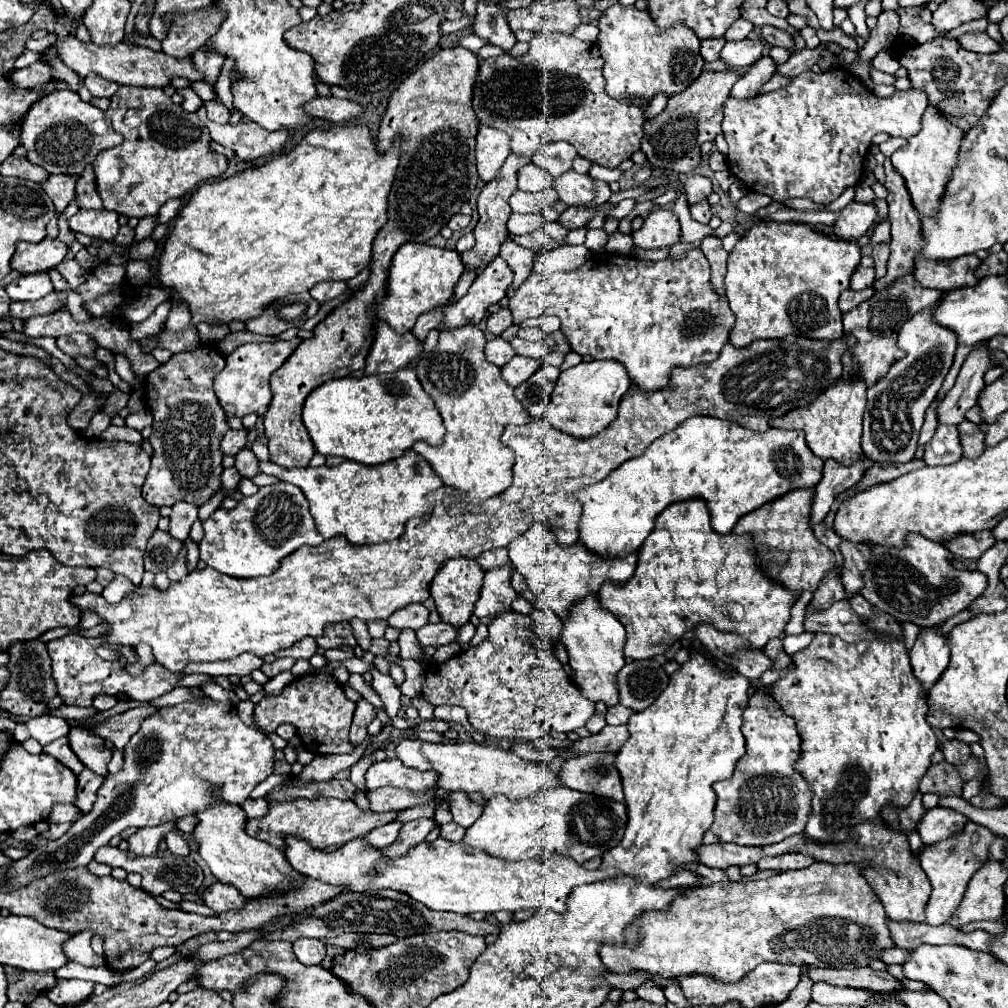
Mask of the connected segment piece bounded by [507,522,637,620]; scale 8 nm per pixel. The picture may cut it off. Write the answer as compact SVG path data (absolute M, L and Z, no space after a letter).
M541 522L531 524L531 528L515 538L509 546L509 558L513 568L525 578L529 590L537 596L535 608L551 612L555 616L559 616L561 620L569 618L571 606L581 602L583 598L597 594L599 588L603 586L603 582L613 582L613 584L625 584L633 572L635 572L635 564L637 564L637 554L629 554L627 558L601 558L593 552L589 552L585 546L581 546L579 542L573 546L559 546L555 542L555 536L551 530L547 530Z

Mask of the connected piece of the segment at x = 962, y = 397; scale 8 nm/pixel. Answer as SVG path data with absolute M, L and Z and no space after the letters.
M987 346L973 350L963 362L955 386L945 394L943 402L937 408L939 424L959 424L965 418L965 412L975 406L979 392L983 390L983 374L991 366Z

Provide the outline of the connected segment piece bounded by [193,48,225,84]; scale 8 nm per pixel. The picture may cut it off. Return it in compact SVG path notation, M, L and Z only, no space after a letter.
M199 48L199 50L193 54L195 68L201 70L211 84L217 80L217 74L221 72L223 60L225 60L225 56L221 56L221 52L205 52L205 48Z

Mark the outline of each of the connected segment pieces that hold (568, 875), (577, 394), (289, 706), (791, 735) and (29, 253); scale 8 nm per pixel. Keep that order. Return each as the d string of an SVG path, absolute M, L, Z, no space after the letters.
M285 836L285 860L301 874L323 880L333 886L341 886L351 892L369 892L391 888L411 896L431 910L447 910L455 914L485 912L495 914L499 910L525 910L525 908L551 908L565 912L565 900L575 886L611 878L611 870L585 870L569 856L539 856L535 860L497 860L487 852L469 848L463 842L449 842L437 838L435 842L421 842L413 846L405 856L389 858L381 848L357 838L337 848L335 852L315 850L297 836Z
M615 360L581 362L559 374L545 412L545 420L551 424L551 428L557 428L559 432L565 432L573 438L595 436L617 418L619 400L629 388L631 380L625 374L623 364Z
M309 672L295 678L277 696L263 696L263 700L253 710L253 720L267 734L275 732L275 728L281 724L295 726L303 748L313 754L347 754L353 750L353 744L349 744L349 726L353 712L355 702L345 696L343 687L335 676Z
M761 686L749 698L743 714L743 736L745 756L737 762L733 776L713 784L717 806L711 830L721 842L741 846L765 846L801 834L811 812L811 788L793 768L799 758L801 738L793 718L783 712L769 688Z
M45 238L37 244L19 242L11 258L11 268L15 268L21 274L47 272L49 268L61 264L65 256L67 256L67 246L57 238Z

